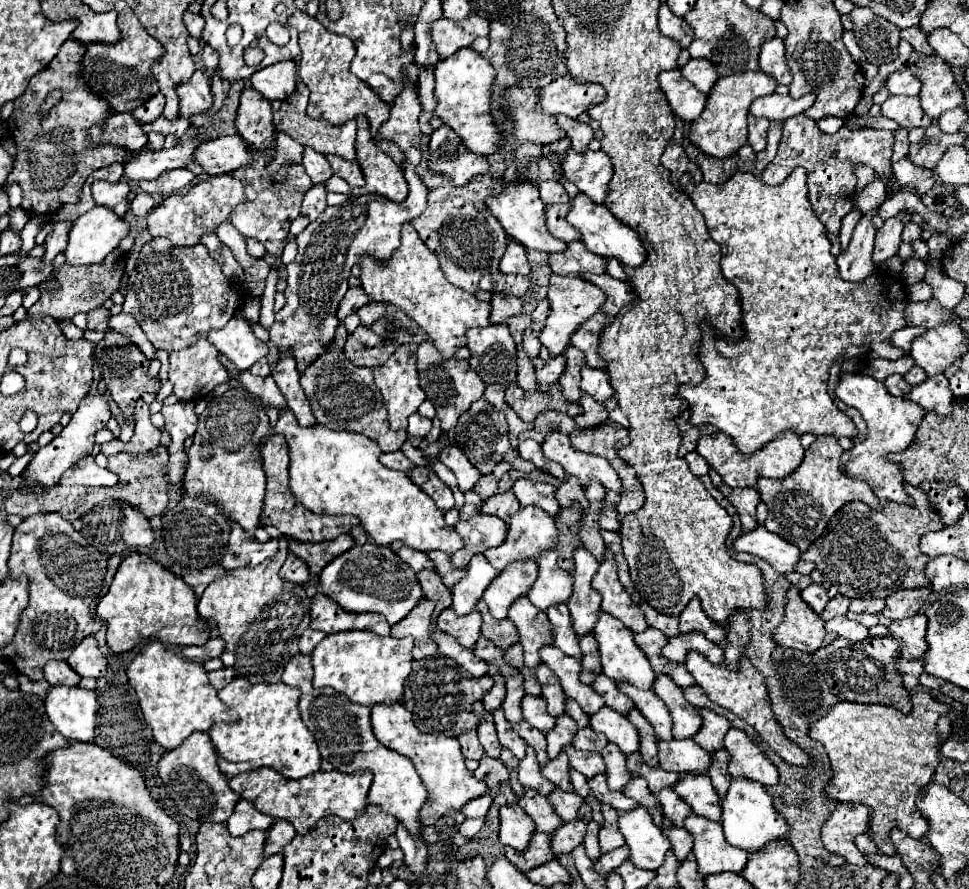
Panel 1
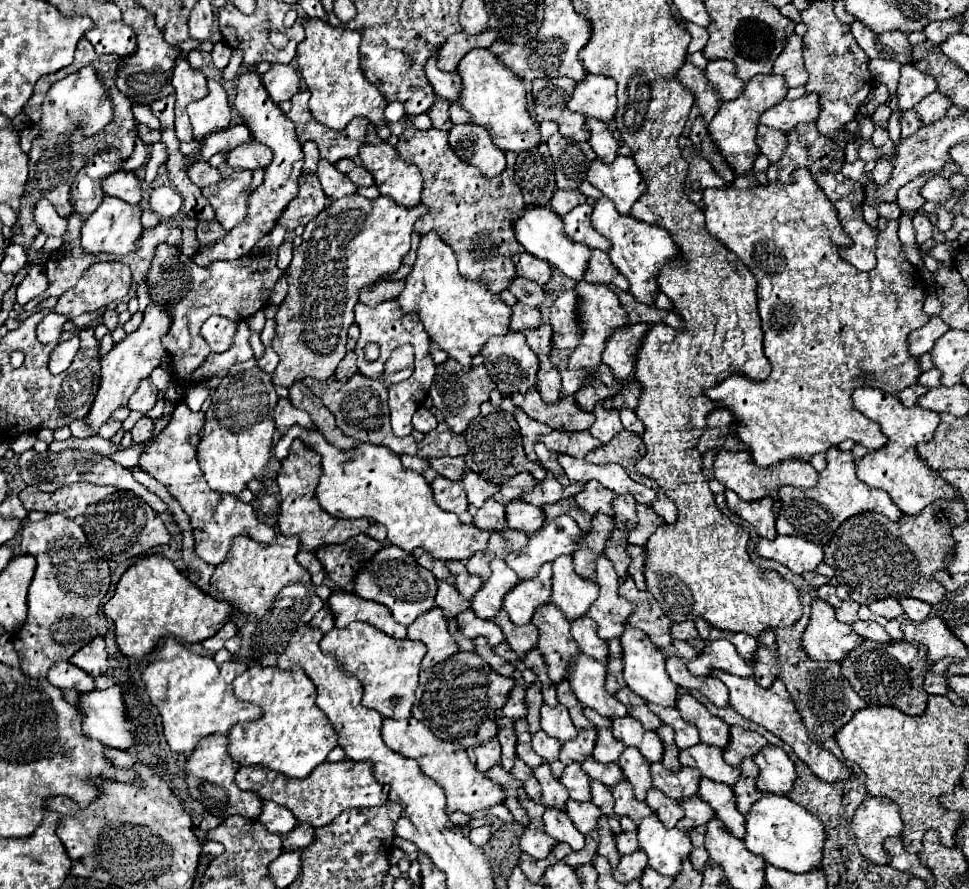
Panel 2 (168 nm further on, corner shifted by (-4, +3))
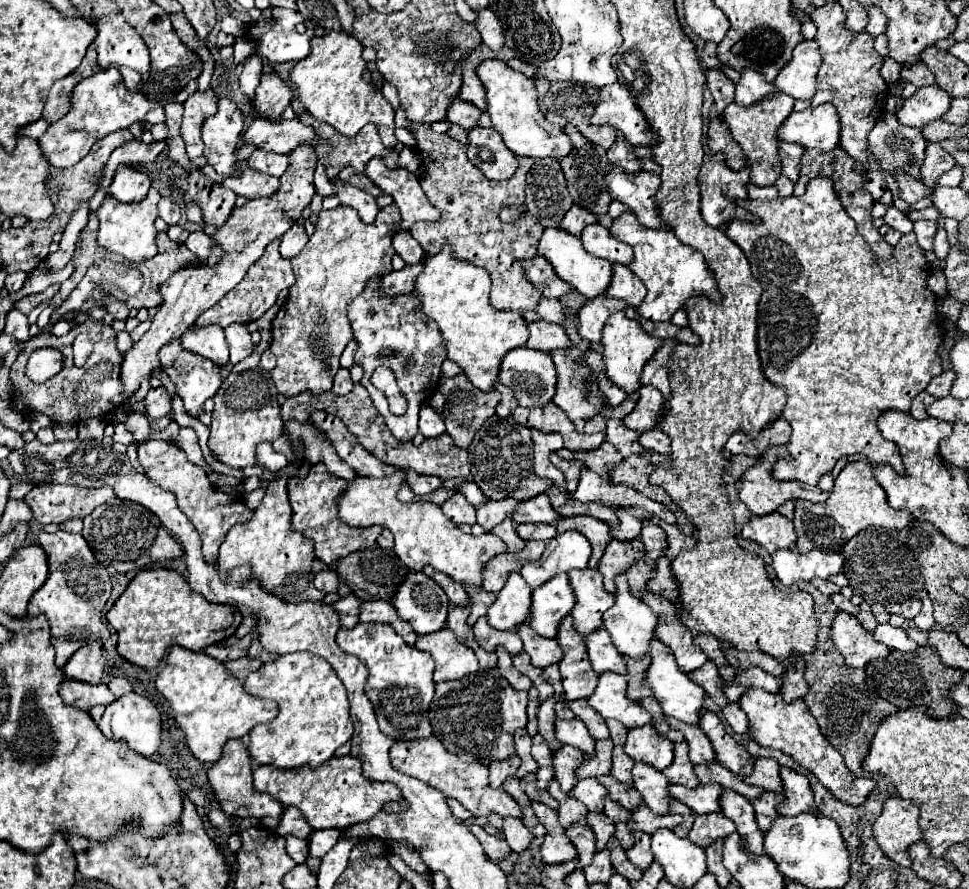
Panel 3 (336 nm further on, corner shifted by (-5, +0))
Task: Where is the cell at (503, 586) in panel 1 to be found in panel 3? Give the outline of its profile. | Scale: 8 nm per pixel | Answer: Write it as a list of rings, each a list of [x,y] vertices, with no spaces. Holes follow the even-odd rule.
[[[561,573],[533,591],[533,607],[529,625],[547,639],[557,639],[559,623],[571,613],[577,599],[573,595],[569,575]]]

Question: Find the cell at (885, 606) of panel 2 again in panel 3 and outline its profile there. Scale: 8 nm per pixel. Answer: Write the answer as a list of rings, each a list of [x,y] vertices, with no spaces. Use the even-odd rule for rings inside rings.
[[[909,599],[905,603],[891,603],[885,607],[889,613],[897,613],[903,615],[905,619],[913,619],[919,611],[921,611],[921,601],[919,599]]]

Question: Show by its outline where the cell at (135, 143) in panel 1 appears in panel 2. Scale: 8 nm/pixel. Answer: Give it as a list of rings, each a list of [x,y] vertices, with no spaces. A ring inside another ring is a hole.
[[[138,126],[138,136],[144,144],[154,144],[160,140],[160,130],[152,130],[148,126]]]

